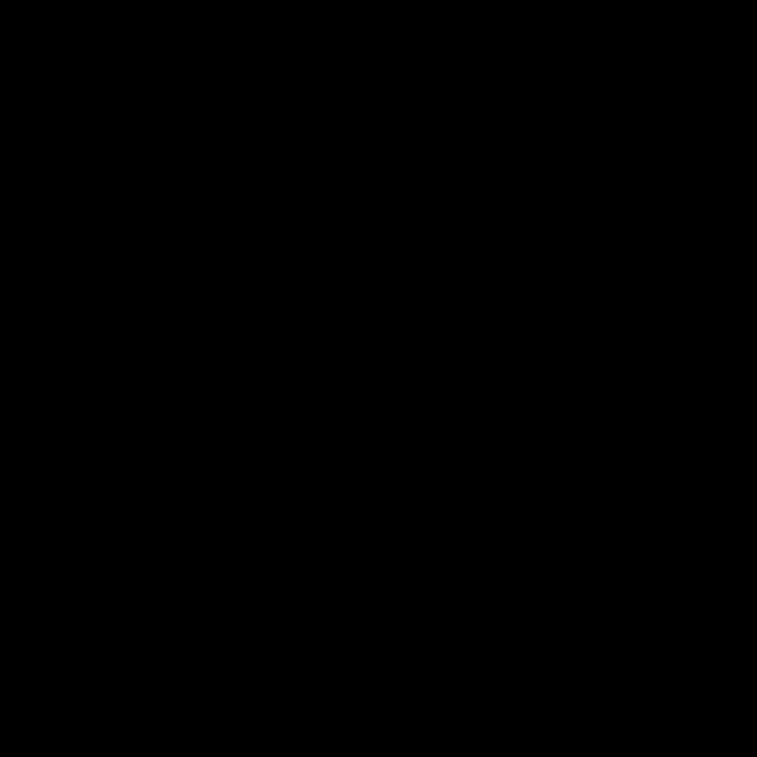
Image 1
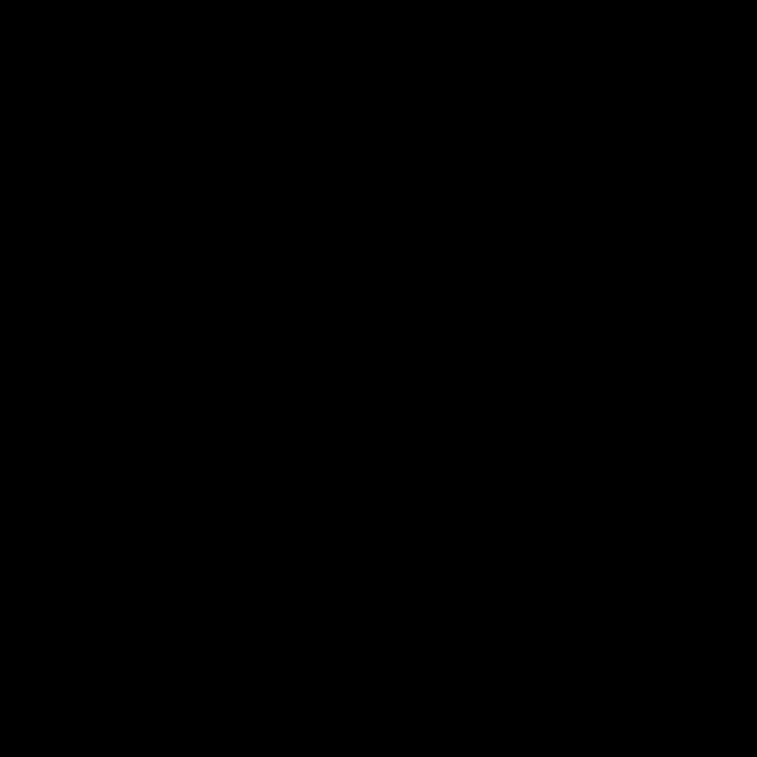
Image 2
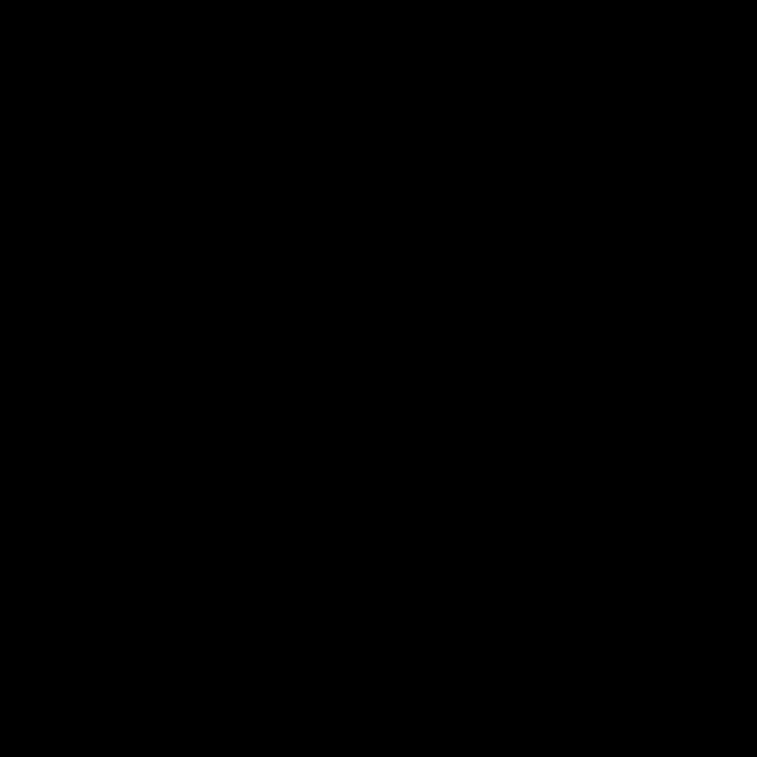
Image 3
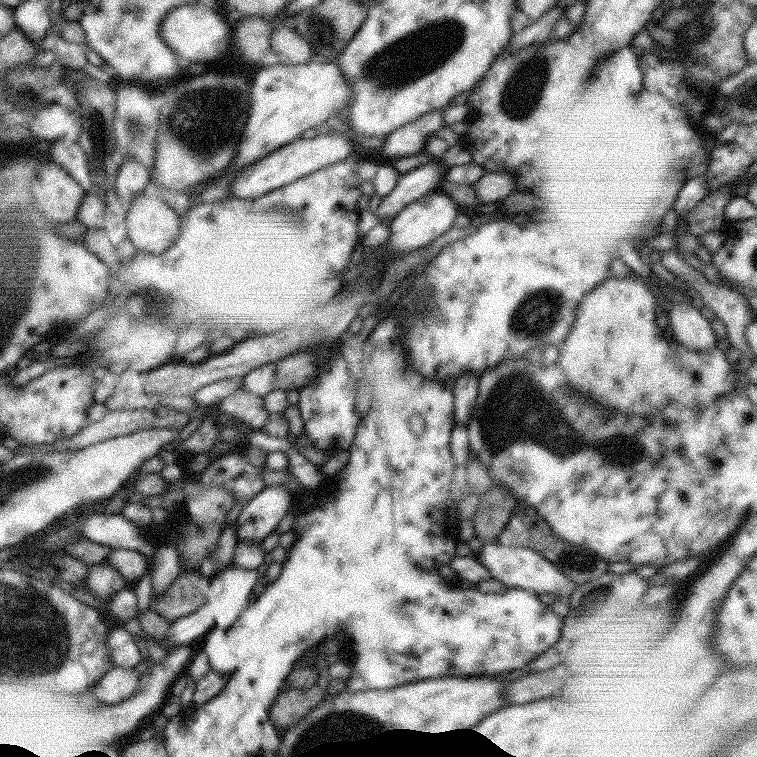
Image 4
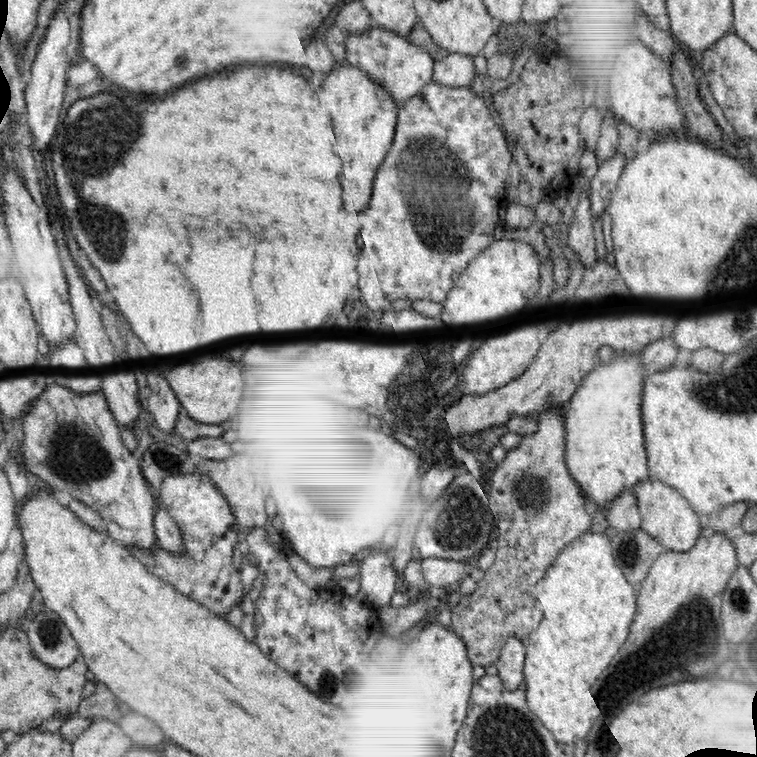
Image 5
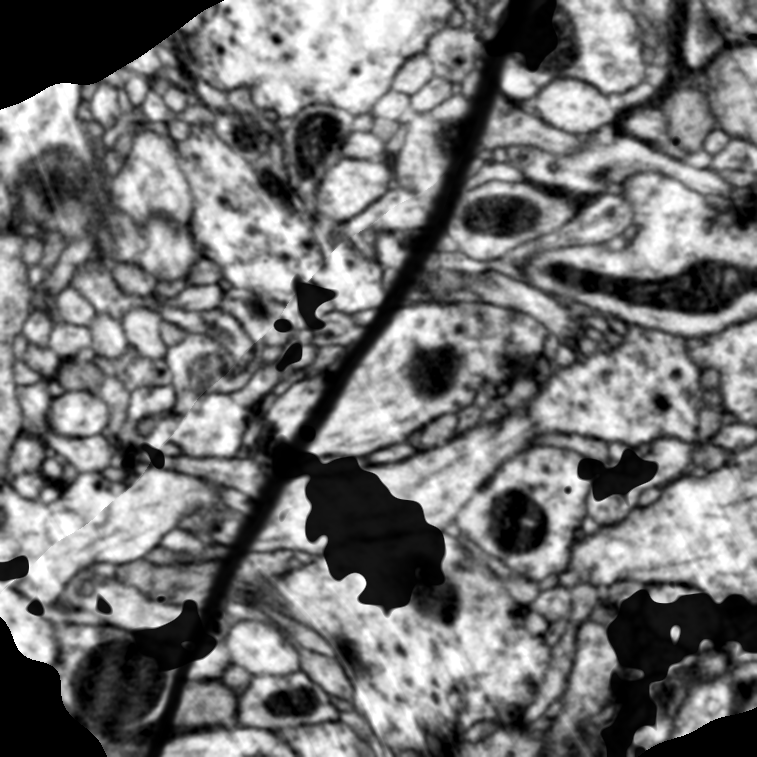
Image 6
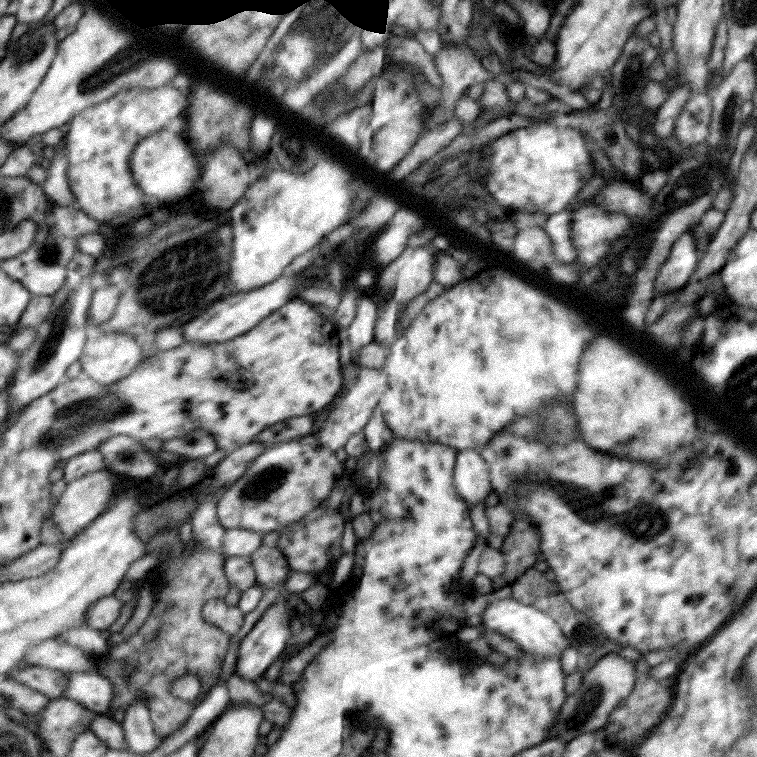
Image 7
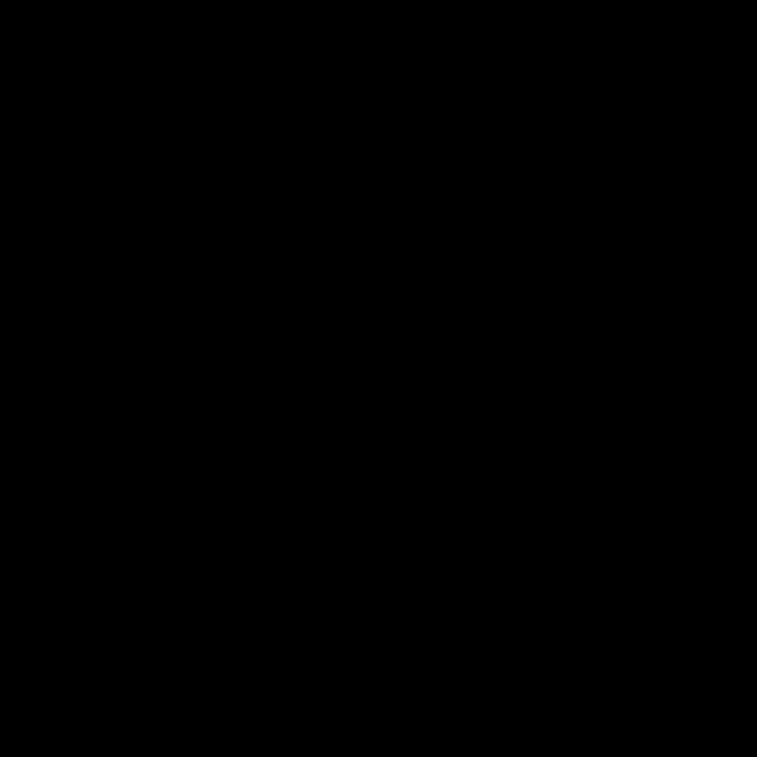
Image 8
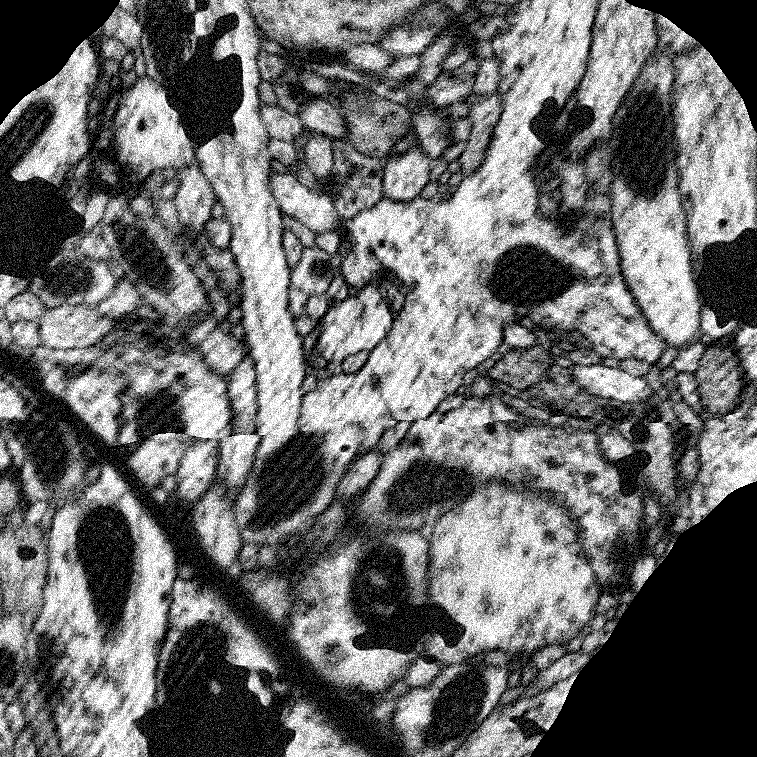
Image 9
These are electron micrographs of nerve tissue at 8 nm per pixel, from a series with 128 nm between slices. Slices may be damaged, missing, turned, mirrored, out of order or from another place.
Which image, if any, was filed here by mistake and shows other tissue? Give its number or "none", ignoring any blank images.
5

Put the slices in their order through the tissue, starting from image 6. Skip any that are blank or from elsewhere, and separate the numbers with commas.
6, 9, 4, 7

